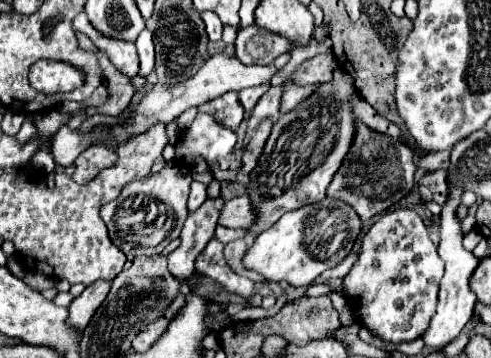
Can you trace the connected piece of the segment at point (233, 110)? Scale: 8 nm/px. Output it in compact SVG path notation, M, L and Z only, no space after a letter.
M227 93L221 99L203 103L197 107L197 111L213 115L213 119L217 119L217 123L225 123L225 127L229 127L233 131L239 127L239 123L245 117L245 111L243 111L241 103L237 101L237 93Z

